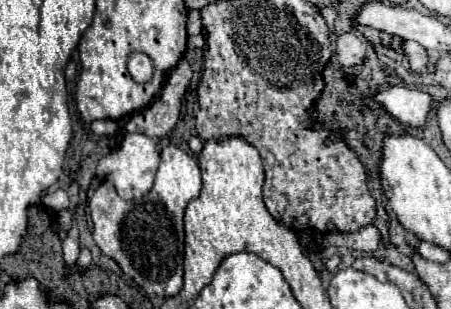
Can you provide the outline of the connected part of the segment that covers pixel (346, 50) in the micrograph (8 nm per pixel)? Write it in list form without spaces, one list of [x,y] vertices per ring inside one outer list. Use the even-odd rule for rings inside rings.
[[[348,32],[338,36],[336,40],[336,58],[342,66],[358,66],[364,64],[368,56],[368,48],[370,48],[368,42],[358,38],[354,32]]]

